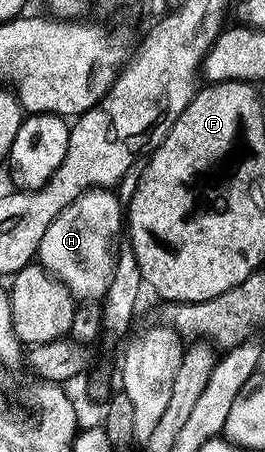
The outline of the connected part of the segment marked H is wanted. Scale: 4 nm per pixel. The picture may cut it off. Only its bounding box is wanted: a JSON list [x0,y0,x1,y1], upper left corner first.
[36,189,123,301]

